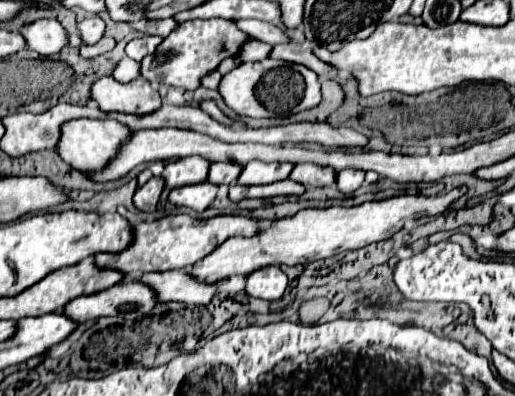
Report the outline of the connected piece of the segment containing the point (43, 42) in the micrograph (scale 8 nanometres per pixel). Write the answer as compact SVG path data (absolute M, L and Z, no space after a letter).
M44 23L44 25L22 25L18 31L24 41L26 41L26 49L34 49L40 55L54 55L58 53L64 45L66 45L66 31L56 23Z

